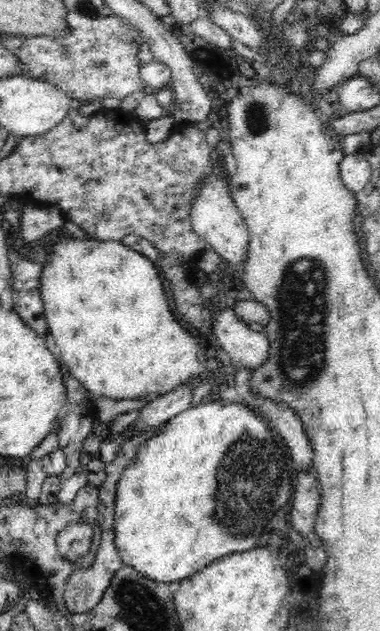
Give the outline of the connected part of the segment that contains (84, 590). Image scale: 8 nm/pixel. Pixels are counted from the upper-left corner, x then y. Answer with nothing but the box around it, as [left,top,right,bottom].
[63,528,123,613]

